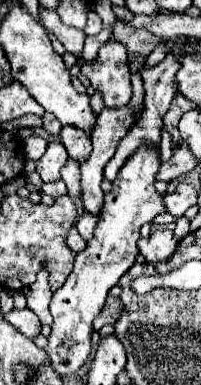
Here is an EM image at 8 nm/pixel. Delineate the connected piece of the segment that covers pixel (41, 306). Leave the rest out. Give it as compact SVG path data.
M41 267L41 271L37 273L37 281L33 285L29 285L27 289L23 289L23 295L27 297L27 307L41 319L41 323L51 325L53 317L49 313L49 303L51 303L53 291L49 289L47 267Z

